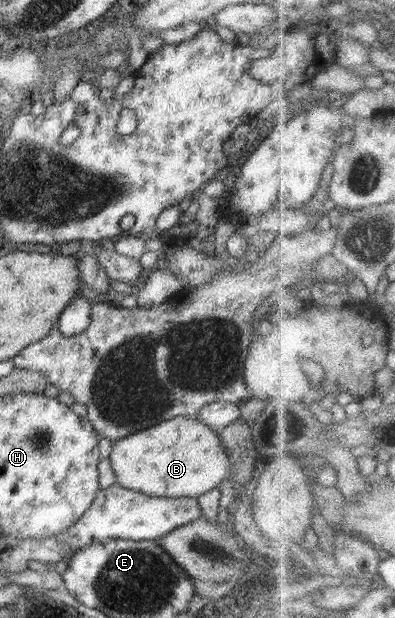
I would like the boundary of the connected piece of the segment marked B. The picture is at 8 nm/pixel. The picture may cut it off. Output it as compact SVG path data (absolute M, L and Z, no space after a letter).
M177 417L113 442L108 460L113 472L116 473L116 483L125 489L159 498L198 499L218 488L221 481L231 475L231 468L229 468L231 460L219 439L219 432L213 431L199 419Z

